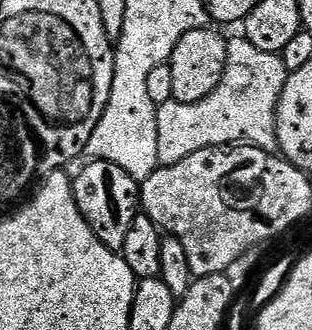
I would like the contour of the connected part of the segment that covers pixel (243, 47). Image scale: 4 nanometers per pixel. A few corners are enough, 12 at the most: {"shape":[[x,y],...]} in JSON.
{"shape":[[228,39],[222,81],[161,103],[158,161],[278,148],[283,58]]}

